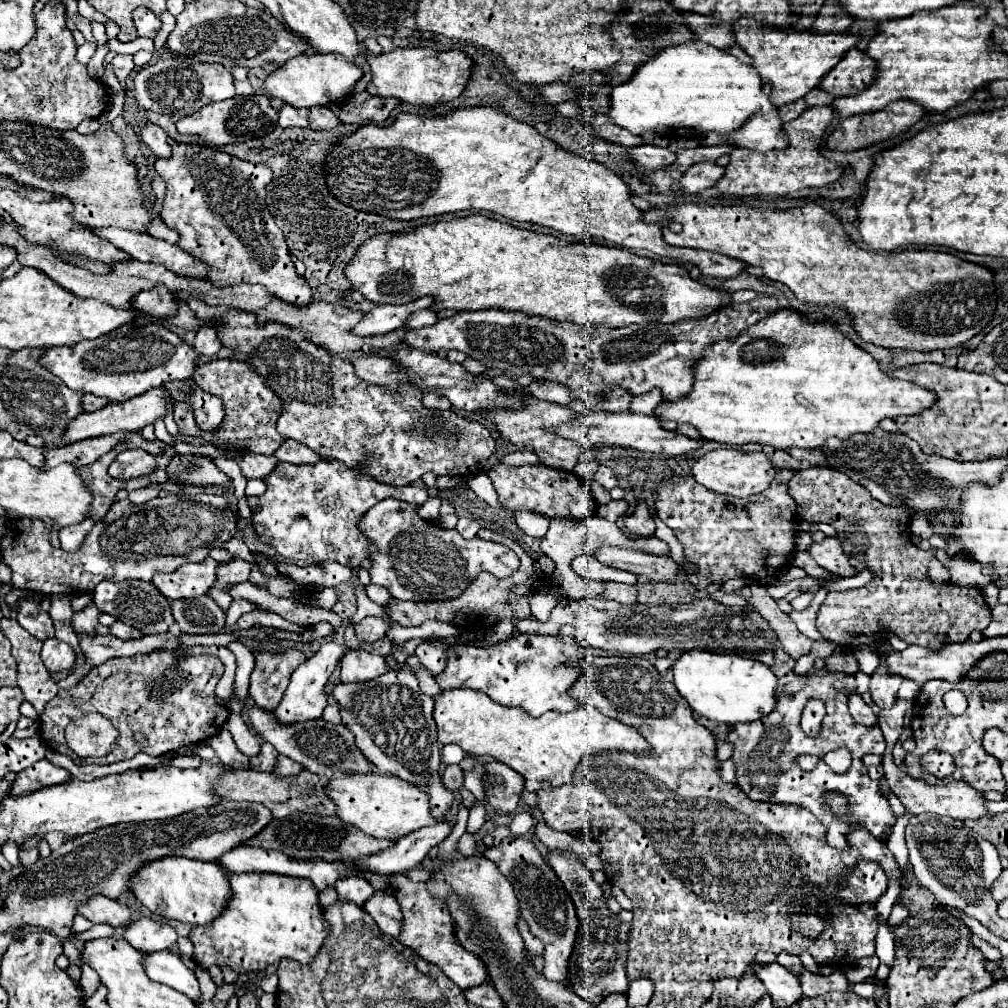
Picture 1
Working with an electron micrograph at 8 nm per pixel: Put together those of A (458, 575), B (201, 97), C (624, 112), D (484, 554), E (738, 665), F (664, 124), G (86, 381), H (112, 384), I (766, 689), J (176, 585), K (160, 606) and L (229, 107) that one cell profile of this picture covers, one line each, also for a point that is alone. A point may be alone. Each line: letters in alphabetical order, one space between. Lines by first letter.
A D
B
C F
E I
G H
J
K
L

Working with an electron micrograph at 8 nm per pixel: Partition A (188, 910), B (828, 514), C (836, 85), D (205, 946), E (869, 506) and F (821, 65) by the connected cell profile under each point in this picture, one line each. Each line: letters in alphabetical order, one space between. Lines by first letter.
A
B E
C
D
F

